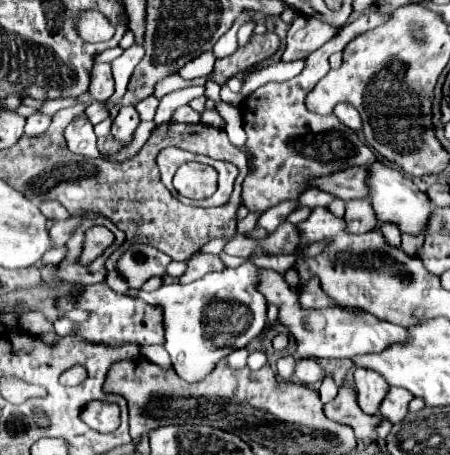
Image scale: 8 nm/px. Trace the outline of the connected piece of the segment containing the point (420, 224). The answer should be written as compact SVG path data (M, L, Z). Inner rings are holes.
M374 163L372 167L368 167L368 171L370 171L370 201L376 211L378 221L394 223L402 233L408 233L408 235L424 233L432 215L432 205L430 205L428 195L420 191L412 183L412 179L398 169L386 167L382 163Z

